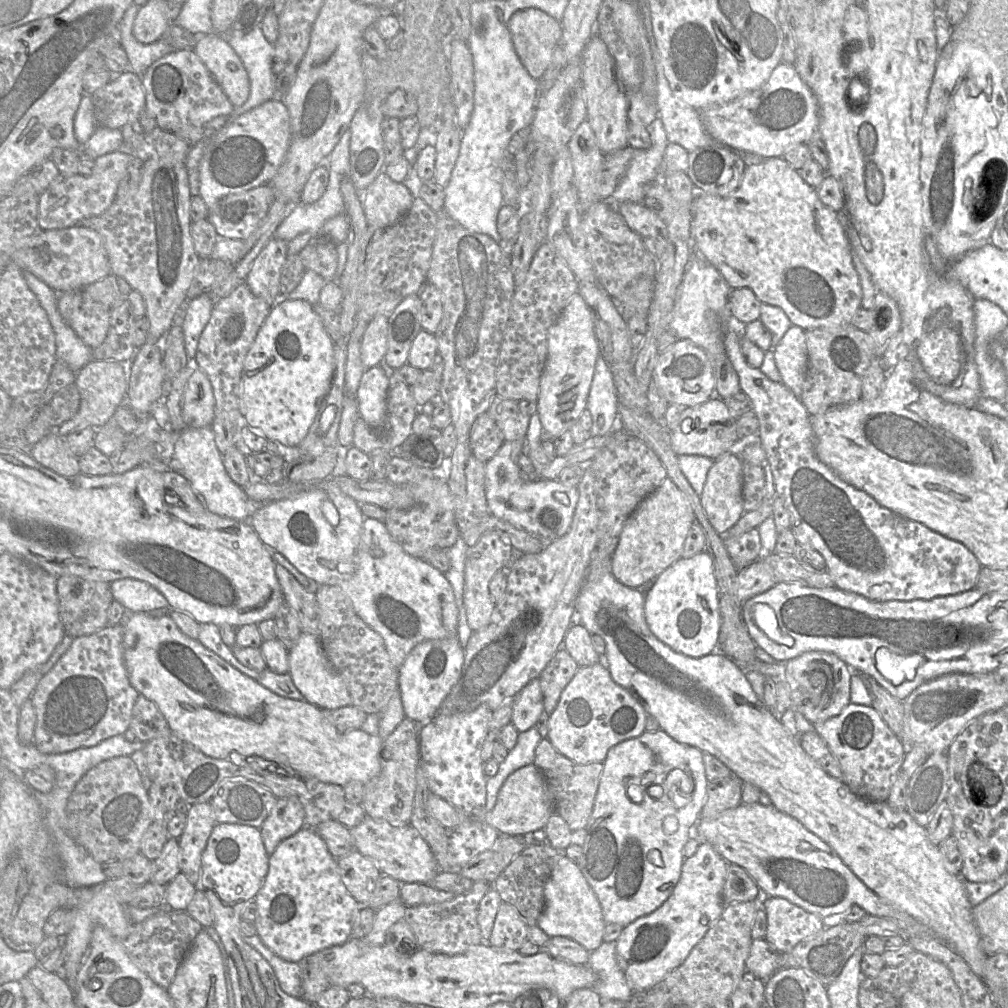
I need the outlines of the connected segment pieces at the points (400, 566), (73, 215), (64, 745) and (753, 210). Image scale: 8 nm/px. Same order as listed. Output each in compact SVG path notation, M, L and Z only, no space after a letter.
M364 518L357 552L354 556L355 572L348 580L336 580L349 597L357 615L384 640L391 663L399 669L411 650L427 640L457 637L458 608L453 588L444 574L423 559L407 554L391 537L384 522Z
M116 151L96 158L92 174L88 177L75 174L60 173L38 197L39 229L43 231L67 229L88 218L98 217L103 214L115 201L119 182L123 178L128 166L135 158L126 152Z
M127 613L117 625L107 625L101 630L74 638L69 649L53 668L37 683L30 699L36 713L33 744L44 754L60 754L98 743L129 729L132 710L139 692L131 685L123 653L123 637Z
M771 157L759 163L746 165L739 186L727 196L696 193L692 202L691 253L692 248L695 250L693 254L699 254L720 272L731 289L743 287L751 289L761 303L779 307L792 325L798 326L804 331L848 326L854 314L861 308L863 293L859 275L853 264L852 245L839 221L838 214L820 201L816 188L808 185L797 170L791 167L782 157Z

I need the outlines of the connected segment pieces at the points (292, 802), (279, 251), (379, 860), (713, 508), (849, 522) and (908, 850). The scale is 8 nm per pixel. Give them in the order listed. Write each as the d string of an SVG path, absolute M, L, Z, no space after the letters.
M296 796L277 798L259 828L266 851L271 855L278 845L305 826L305 810Z
M272 237L254 260L246 279L252 293L268 304L279 304L287 300L280 295L280 273L287 258L287 242Z
M365 816L360 824L350 829L354 848L362 855L373 860L382 874L400 883L430 883L440 872L437 860L429 845L409 824L394 827L387 821Z
M730 452L715 459L700 495L700 502L708 521L720 535L725 535L745 512L742 498L742 465L741 456Z
M725 329L724 347L738 375L740 390L750 399L752 412L758 419L758 442L766 453L776 496L783 500L789 512L790 530L797 543L809 546L823 556L825 571L830 575L834 587L860 594L872 601L930 600L975 588L982 565L966 546L881 506L866 492L840 479L817 458L810 414L787 387L771 381L758 368L747 363L740 349L740 338L736 332Z
M606 572L606 573L602 574L602 576L599 577L597 580L587 580L587 579L585 579L585 581L584 581L577 597L576 597L575 613L577 614L577 621L580 622L587 629L587 631L590 634L597 634L604 640L604 642L605 642L605 653L601 657L603 657L604 663L606 664L613 681L615 683L617 683L618 685L622 686L623 688L625 688L630 694L632 694L643 705L643 707L645 708L648 715L653 716L654 718L657 719L657 721L659 723L659 726L660 726L660 729L665 731L674 740L676 740L679 743L685 744L685 745L696 747L699 750L701 750L703 753L712 754L713 756L718 758L721 762L723 762L732 771L733 775L740 778L743 781L743 783L751 783L751 784L755 785L756 787L758 787L761 791L765 792L770 797L770 799L772 801L772 805L777 810L797 819L809 831L811 831L812 833L817 835L820 839L822 839L824 842L826 842L834 850L834 852L841 858L841 860L845 863L845 865L848 866L848 868L866 885L866 887L868 889L870 889L872 892L874 892L881 899L884 899L887 902L891 903L892 905L898 907L902 911L906 912L907 914L909 914L910 916L912 916L913 918L915 918L916 920L918 920L919 922L921 922L922 924L927 926L936 938L938 938L939 940L941 940L942 942L946 943L951 948L953 948L965 960L965 962L969 965L971 970L984 981L985 964L986 964L986 960L988 958L988 955L985 953L985 951L982 948L980 934L979 934L978 928L977 928L977 926L975 924L975 921L974 921L974 918L973 918L973 913L972 913L973 906L970 904L970 902L968 900L968 897L967 897L966 890L965 890L965 882L970 882L970 881L965 881L964 879L962 879L962 877L960 875L953 875L946 870L946 868L944 866L944 863L943 863L943 858L942 858L941 852L939 850L939 846L934 845L929 840L926 828L917 824L916 821L912 818L912 816L905 809L894 809L894 808L890 807L889 804L886 801L885 802L875 802L875 801L870 801L870 800L867 800L865 798L862 798L862 797L854 794L842 780L833 778L830 775L828 775L803 750L803 748L801 747L801 743L800 743L800 736L791 735L785 729L785 727L782 725L780 720L776 716L774 716L774 714L772 714L771 711L764 705L763 701L757 697L757 695L755 694L755 692L753 691L753 689L751 687L751 684L749 683L749 681L746 678L746 675L745 675L746 673L741 669L741 667L733 659L731 659L730 657L728 657L724 653L708 654L708 655L701 656L701 657L690 657L690 656L683 655L681 653L673 651L670 647L668 647L667 645L662 643L660 640L658 640L653 635L653 633L650 631L650 629L649 629L649 627L646 623L646 620L645 620L645 616L644 616L644 595L645 595L645 593L643 591L640 591L639 589L635 589L635 588L631 588L631 587L623 585L622 583L620 583L618 580L616 580L614 578L614 576L612 575L611 572Z

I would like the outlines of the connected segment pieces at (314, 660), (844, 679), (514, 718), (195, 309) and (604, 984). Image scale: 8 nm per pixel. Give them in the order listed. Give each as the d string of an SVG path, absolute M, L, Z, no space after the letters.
M301 633L288 651L289 674L305 700L322 710L332 710L352 704L347 687L326 657L319 635Z
M809 651L785 662L783 679L791 690L792 707L810 723L818 724L841 713L850 703L850 683L853 670L837 655L824 651Z
M538 678L530 680L512 701L510 723L518 732L533 727L544 711L543 695Z
M202 294L185 306L184 333L185 351L189 360L196 362L196 352L200 336L208 324L216 299L210 294Z
M616 941L601 943L590 953L586 965L597 975L597 982L593 989L602 1001L629 1000L633 991L618 965Z

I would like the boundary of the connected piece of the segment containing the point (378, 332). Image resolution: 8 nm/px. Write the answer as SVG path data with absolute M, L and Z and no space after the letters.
M376 315L367 325L361 339L360 357L365 368L377 366L383 362L387 351L388 318Z

